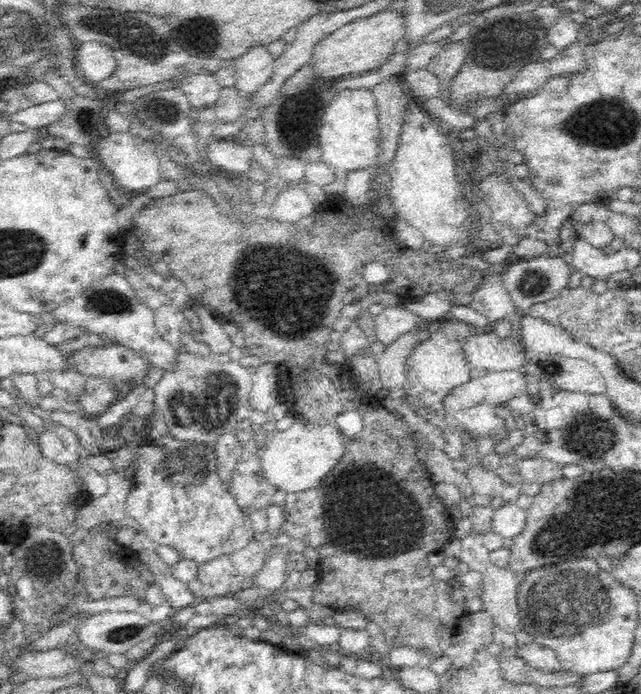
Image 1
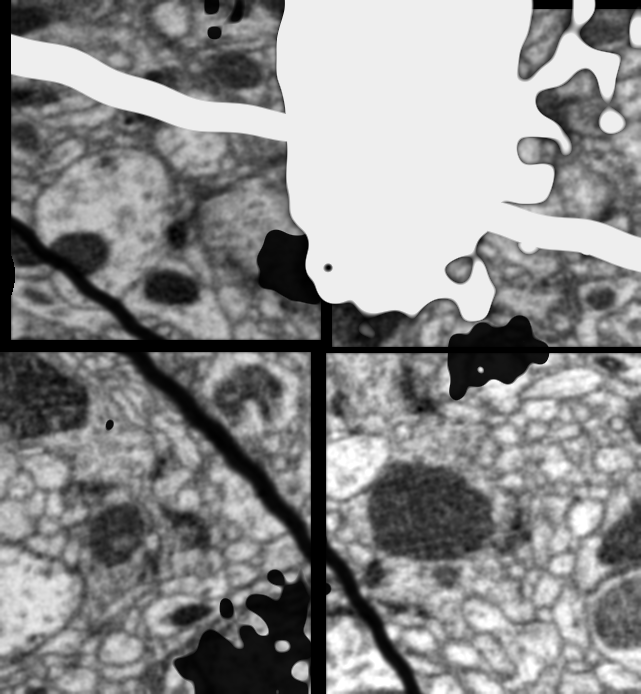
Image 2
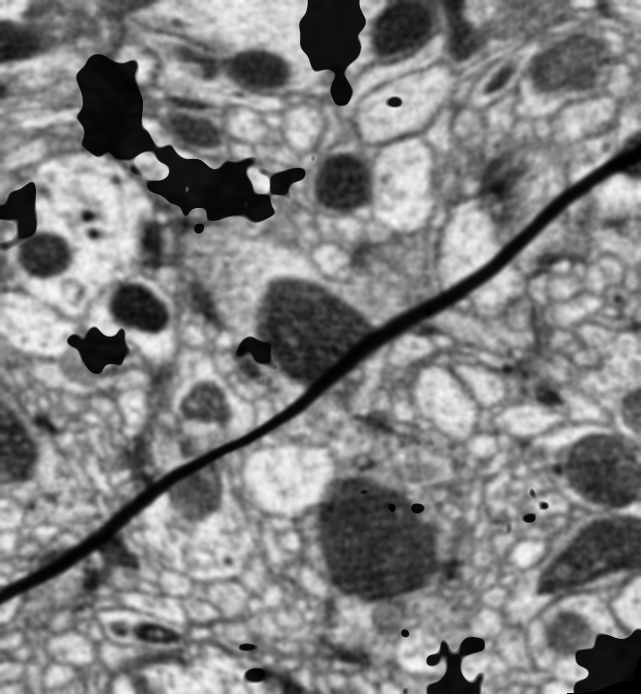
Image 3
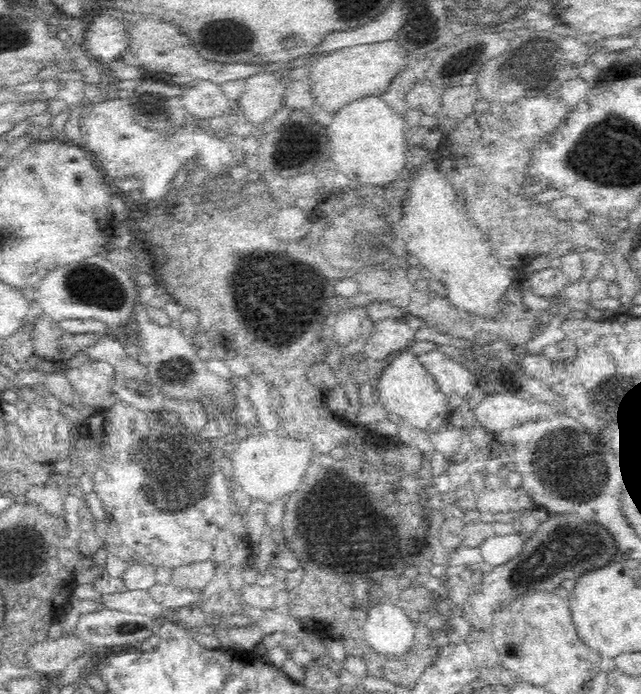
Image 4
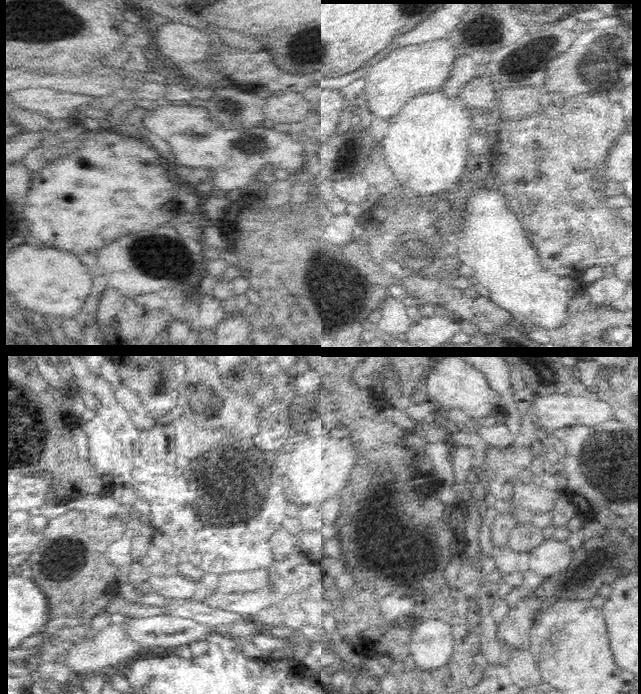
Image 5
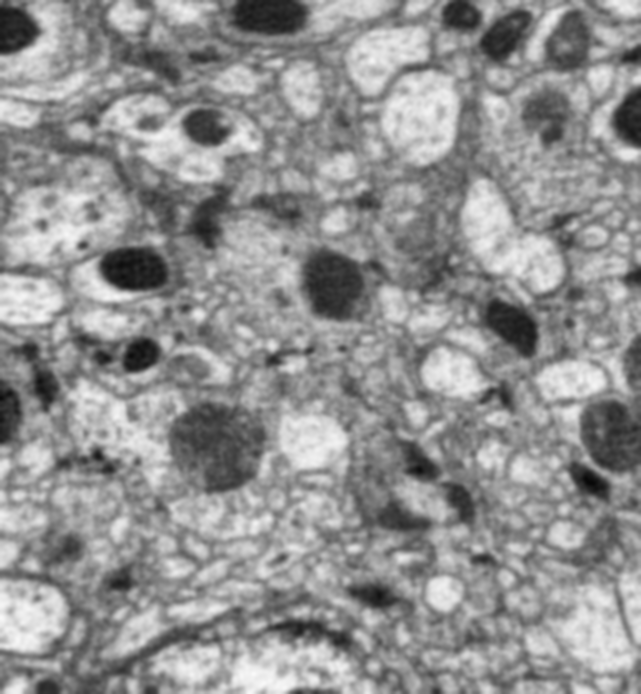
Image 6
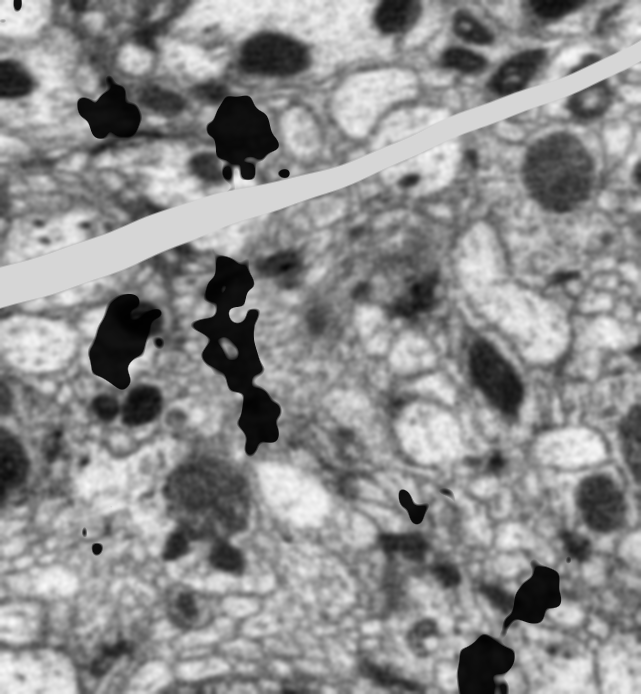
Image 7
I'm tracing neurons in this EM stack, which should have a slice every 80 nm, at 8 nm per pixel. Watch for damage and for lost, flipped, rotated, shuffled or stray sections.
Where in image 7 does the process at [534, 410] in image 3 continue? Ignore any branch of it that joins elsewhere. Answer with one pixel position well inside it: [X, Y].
[565, 448]

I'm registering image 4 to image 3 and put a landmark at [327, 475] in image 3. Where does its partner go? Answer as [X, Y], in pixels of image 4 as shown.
[309, 463]

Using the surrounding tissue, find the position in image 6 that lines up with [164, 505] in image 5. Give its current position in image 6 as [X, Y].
[158, 468]

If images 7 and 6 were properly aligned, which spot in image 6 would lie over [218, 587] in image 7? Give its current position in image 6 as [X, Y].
[222, 532]

